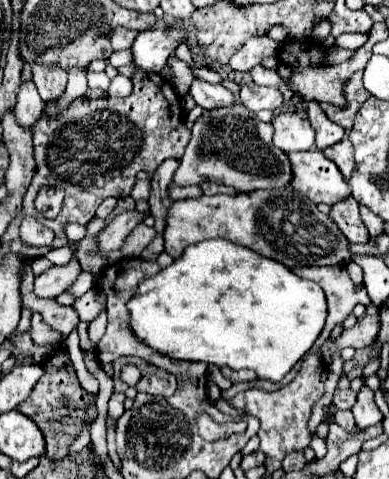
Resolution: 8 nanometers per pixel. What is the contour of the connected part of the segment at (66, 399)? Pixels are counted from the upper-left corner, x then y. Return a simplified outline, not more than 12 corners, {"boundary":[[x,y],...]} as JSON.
{"boundary":[[66,348],[16,410],[38,424],[60,460],[82,432],[88,404]]}

